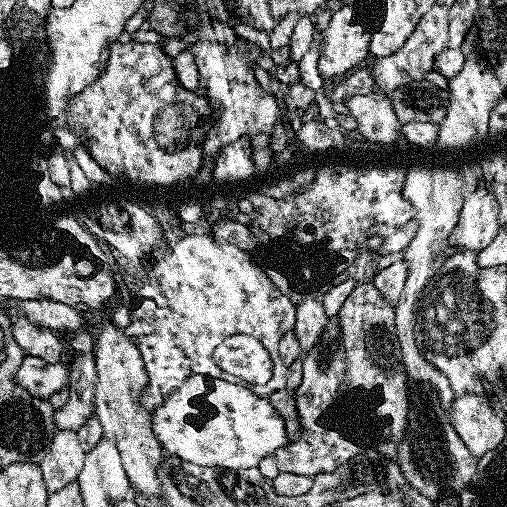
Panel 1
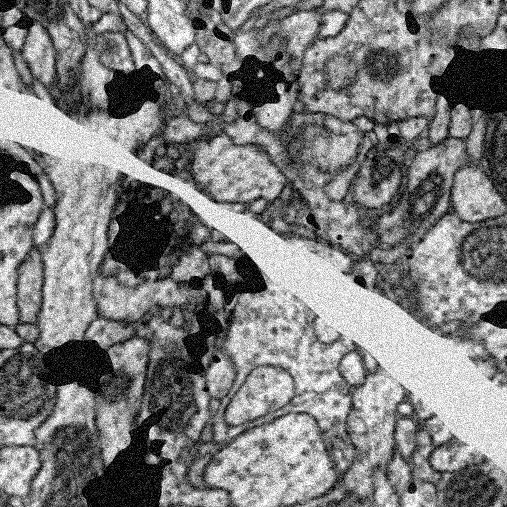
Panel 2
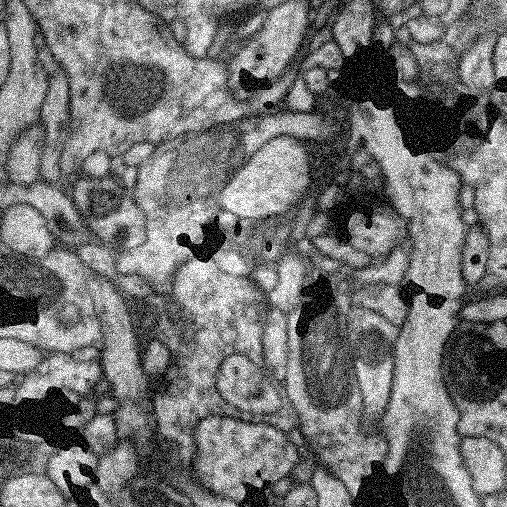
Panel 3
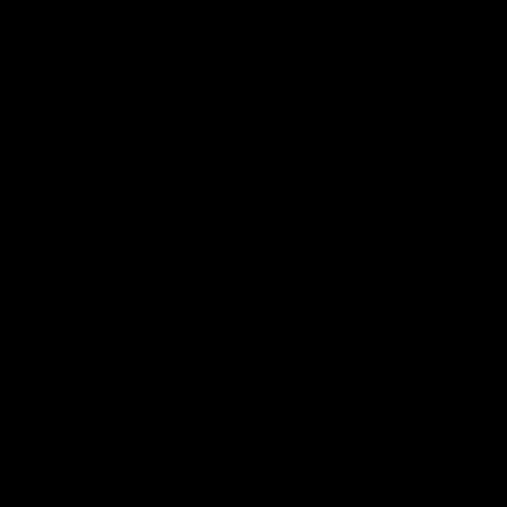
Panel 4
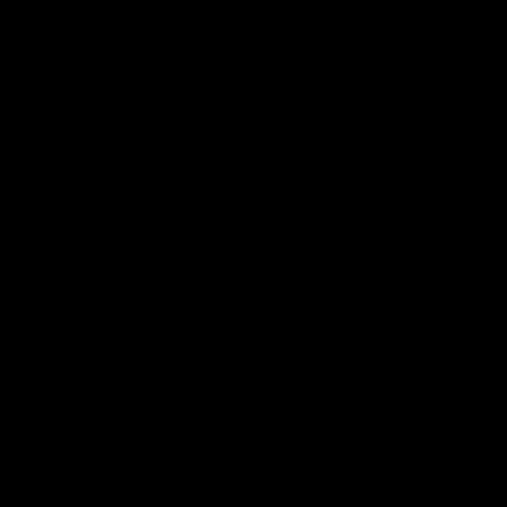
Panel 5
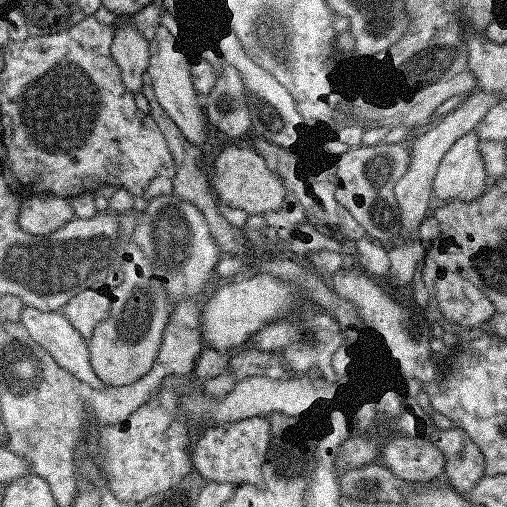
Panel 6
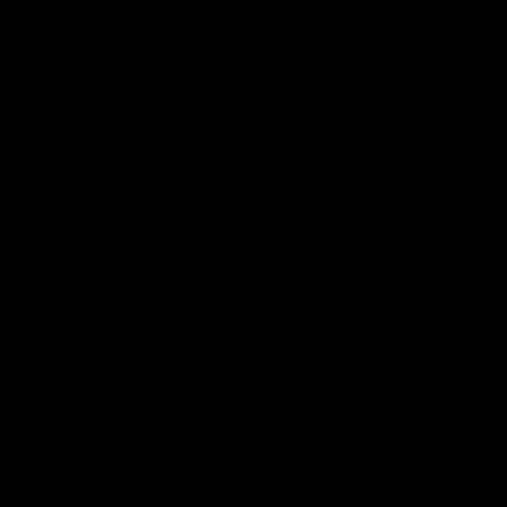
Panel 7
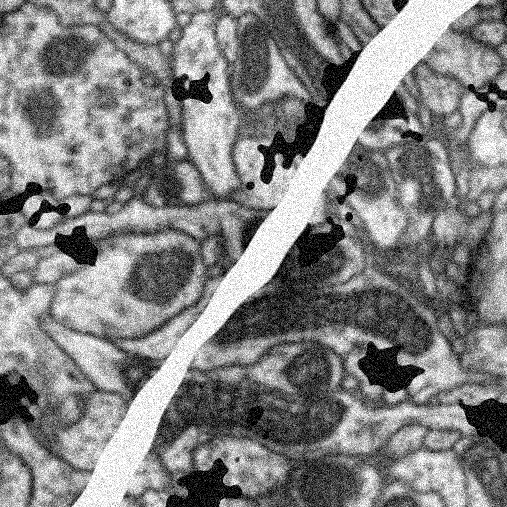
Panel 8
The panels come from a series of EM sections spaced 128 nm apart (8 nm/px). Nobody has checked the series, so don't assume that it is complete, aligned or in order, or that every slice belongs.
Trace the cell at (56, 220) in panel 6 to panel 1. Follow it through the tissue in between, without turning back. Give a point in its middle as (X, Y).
(475, 228)

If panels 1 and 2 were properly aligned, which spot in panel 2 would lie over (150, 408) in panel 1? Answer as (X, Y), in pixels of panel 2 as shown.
(348, 451)

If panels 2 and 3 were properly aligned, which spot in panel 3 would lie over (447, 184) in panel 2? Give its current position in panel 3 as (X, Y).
(52, 227)

